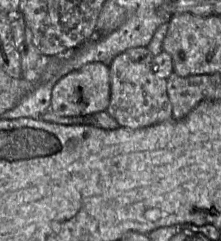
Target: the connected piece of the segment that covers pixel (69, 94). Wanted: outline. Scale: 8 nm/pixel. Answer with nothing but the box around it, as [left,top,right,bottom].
[50,62,110,117]

